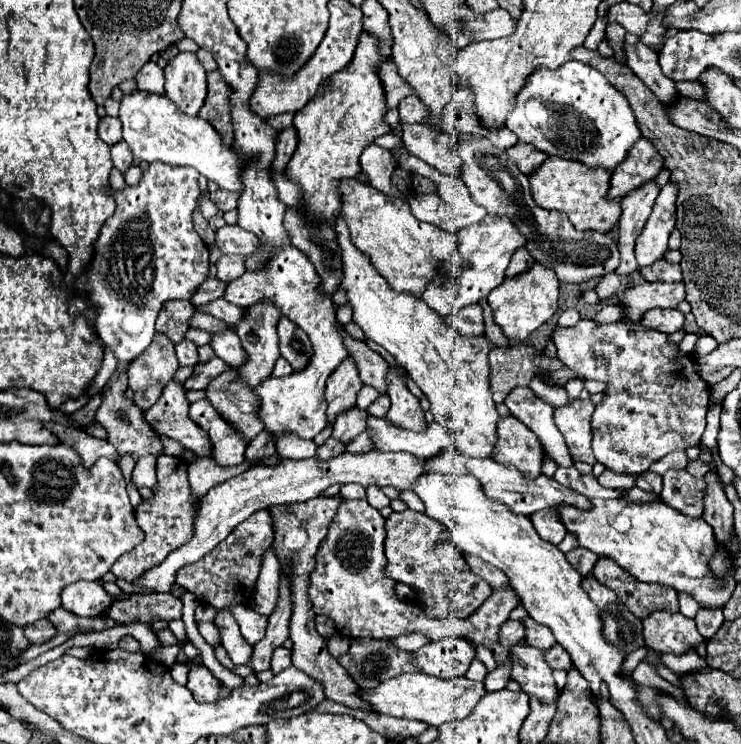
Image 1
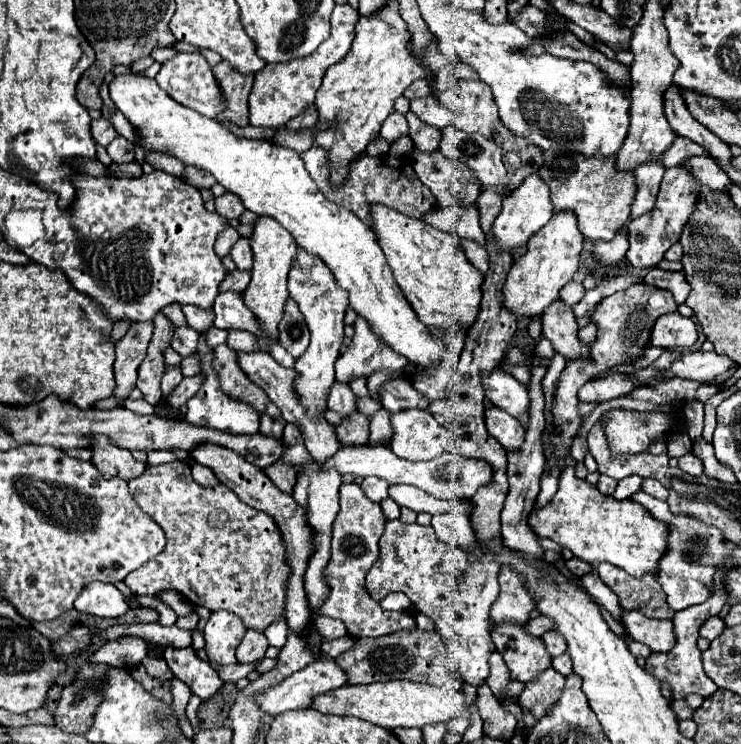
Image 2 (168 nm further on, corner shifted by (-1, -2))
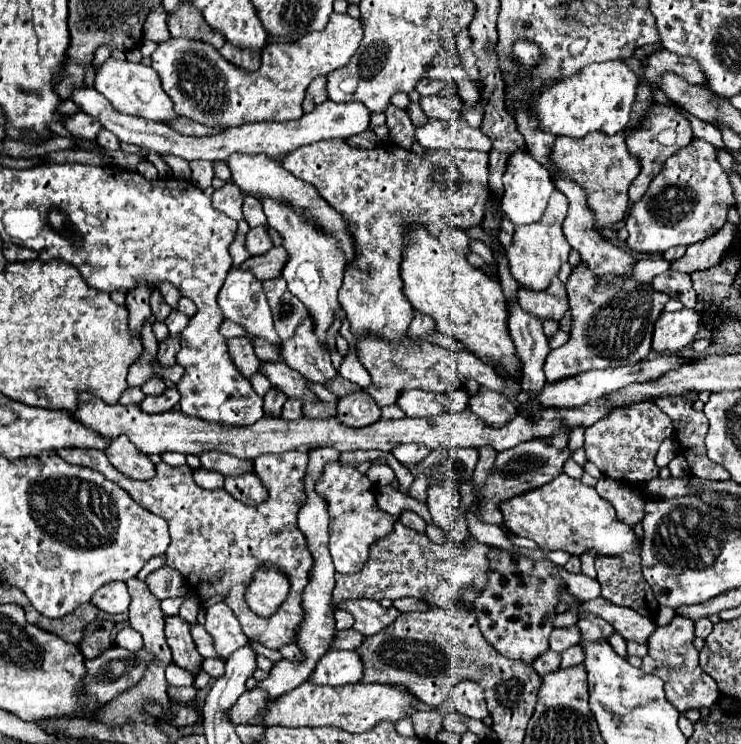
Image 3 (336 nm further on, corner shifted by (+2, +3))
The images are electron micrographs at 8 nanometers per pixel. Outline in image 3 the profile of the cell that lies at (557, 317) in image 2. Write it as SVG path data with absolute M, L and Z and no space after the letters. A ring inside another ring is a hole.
M554 278L554 282L550 282L550 286L538 294L534 294L534 290L530 292L530 290L520 288L518 302L524 310L538 316L540 320L552 318L558 322L568 310L568 296L566 296L566 288L560 282L560 278Z

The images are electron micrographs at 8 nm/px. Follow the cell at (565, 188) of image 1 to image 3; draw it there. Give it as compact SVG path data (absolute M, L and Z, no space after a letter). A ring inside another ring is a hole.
M594 132L594 134L586 134L586 138L580 138L580 140L558 136L550 160L560 174L570 176L586 190L588 204L596 216L598 228L612 226L624 218L624 214L630 206L626 192L628 192L628 186L632 184L632 180L640 172L640 160L636 156L628 154L622 132L618 132L614 136Z

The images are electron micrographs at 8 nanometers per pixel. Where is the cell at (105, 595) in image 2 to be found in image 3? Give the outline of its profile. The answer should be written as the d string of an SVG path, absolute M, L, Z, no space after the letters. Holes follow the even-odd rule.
M110 582L106 586L102 586L94 598L92 604L108 614L118 614L118 612L128 612L130 606L130 594L126 584L122 582Z

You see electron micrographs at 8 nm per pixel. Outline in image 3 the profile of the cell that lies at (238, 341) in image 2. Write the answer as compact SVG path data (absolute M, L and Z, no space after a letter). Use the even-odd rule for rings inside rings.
M254 338L254 350L256 350L256 356L262 360L262 362L276 362L280 358L278 350L274 350L274 346L270 346L270 342L262 342L262 338Z

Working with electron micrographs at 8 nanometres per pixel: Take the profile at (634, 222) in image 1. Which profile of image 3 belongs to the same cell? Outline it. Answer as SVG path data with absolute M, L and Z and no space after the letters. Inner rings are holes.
M654 104L650 108L650 118L646 118L646 122L642 122L642 126L638 126L638 130L634 130L634 134L626 134L626 144L628 144L630 154L638 156L640 164L642 164L640 174L630 184L630 190L628 190L630 202L638 202L642 198L642 194L648 190L652 178L662 170L664 162L674 152L678 152L680 148L688 146L692 138L694 138L694 134L692 134L692 128L690 128L690 120L678 108L662 106L662 104Z

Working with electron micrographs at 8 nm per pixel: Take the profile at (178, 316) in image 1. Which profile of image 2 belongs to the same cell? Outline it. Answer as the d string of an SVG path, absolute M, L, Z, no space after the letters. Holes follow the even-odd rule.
M173 303L173 305L163 307L161 313L165 313L165 317L167 317L175 327L185 327L185 325L187 325L187 319L185 319L185 315L183 315L179 303Z

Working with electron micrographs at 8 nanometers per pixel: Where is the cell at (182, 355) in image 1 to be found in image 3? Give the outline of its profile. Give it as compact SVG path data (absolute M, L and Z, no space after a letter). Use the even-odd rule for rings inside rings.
M172 310L164 322L166 322L166 326L168 326L170 334L180 334L180 332L188 326L190 318L188 318L186 314L182 314L180 310Z

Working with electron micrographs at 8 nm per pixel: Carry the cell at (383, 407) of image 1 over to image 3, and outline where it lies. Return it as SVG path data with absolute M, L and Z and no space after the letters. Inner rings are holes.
M340 374L334 376L330 382L326 382L326 388L328 388L332 394L336 394L338 398L342 398L344 394L350 394L350 392L354 392L354 390L360 390L360 388L354 386L350 380L344 380Z

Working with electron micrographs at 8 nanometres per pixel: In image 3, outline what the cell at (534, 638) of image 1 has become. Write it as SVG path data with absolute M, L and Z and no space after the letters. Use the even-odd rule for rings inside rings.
M568 626L568 628L556 628L552 634L550 634L550 648L554 652L564 652L566 648L574 646L580 642L580 630L578 626Z

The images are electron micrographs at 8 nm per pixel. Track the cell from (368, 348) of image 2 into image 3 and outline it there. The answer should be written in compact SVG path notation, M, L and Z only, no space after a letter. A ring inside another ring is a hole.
M322 140L316 144L300 146L298 150L290 152L286 160L282 162L290 174L296 178L312 184L318 194L346 218L350 236L354 238L354 262L350 262L344 270L344 284L338 292L338 302L348 314L350 330L352 334L364 336L364 334L378 334L388 340L400 340L404 338L410 320L412 320L412 306L408 298L404 296L404 282L400 278L400 264L402 264L402 252L404 252L404 238L412 226L426 228L432 236L438 236L444 228L458 228L458 230L470 230L474 226L482 224L482 214L486 214L486 198L490 198L488 192L488 154L478 154L476 150L426 150L422 156L414 154L412 150L394 146L394 144L380 144L374 150L360 150L350 148L346 140ZM436 170L458 170L458 180L454 188L448 188L444 182L432 180L432 174Z

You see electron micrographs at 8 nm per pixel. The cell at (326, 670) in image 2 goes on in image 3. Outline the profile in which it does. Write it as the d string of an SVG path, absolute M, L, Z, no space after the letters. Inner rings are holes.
M328 650L320 660L316 670L310 676L310 682L340 686L340 684L358 684L364 674L364 662L356 652L346 650Z

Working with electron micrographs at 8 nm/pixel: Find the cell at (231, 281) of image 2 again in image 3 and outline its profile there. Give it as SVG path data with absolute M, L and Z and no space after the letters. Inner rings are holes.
M274 246L272 250L268 250L266 254L260 256L252 256L248 258L242 268L250 270L256 278L260 280L268 280L274 276L280 276L282 266L286 264L286 252L282 250L282 246Z

